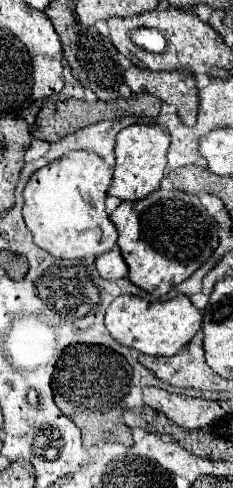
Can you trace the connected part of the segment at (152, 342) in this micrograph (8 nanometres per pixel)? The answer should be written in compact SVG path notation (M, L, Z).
M119 296L111 302L105 314L105 328L123 346L135 348L147 356L175 356L201 330L203 314L187 296L175 296L167 302L153 302L149 308L143 298Z

